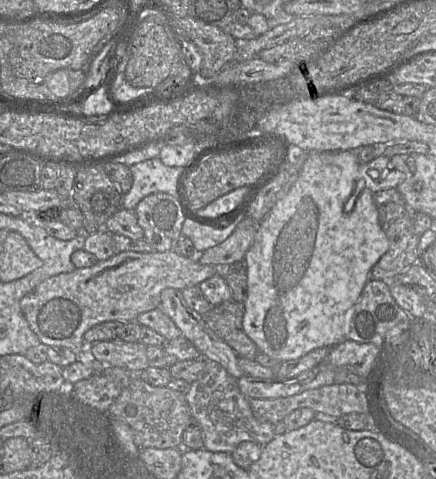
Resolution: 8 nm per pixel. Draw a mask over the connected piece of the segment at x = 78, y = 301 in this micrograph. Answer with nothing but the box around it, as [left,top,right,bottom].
[20,250,220,355]

